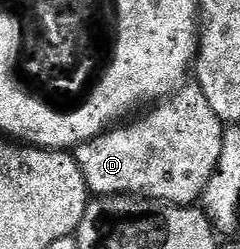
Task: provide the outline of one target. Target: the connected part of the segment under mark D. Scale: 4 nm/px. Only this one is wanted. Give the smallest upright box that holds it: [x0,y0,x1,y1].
[73,84,224,206]

